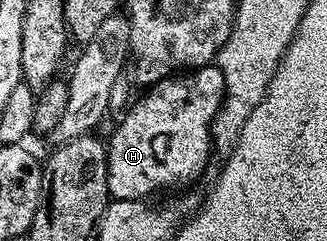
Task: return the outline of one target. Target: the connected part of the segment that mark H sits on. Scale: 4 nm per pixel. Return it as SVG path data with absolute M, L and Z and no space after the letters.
M218 66L196 68L182 74L172 74L166 80L152 84L146 89L147 96L137 99L123 112L120 124L116 126L107 146L107 185L111 200L142 200L154 194L166 184L193 182L199 173L199 166L206 164L213 156L211 124L225 95L225 78Z

